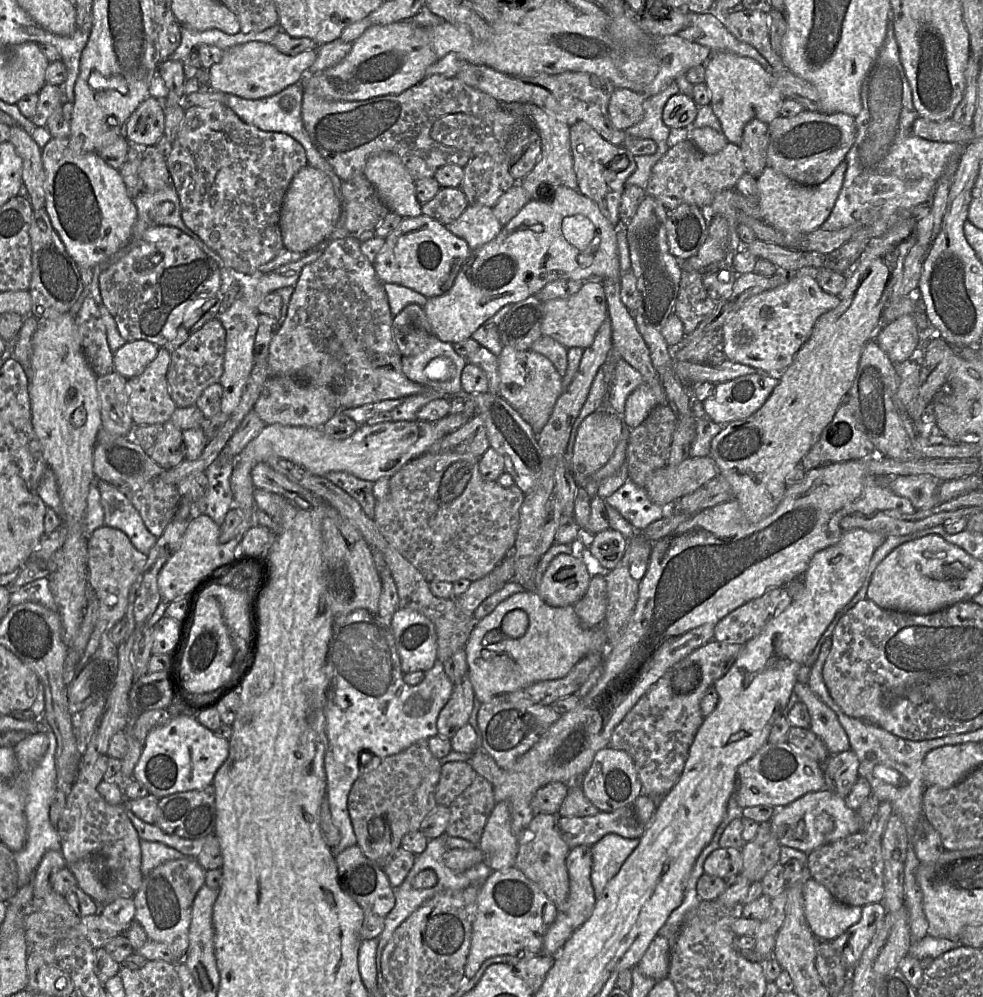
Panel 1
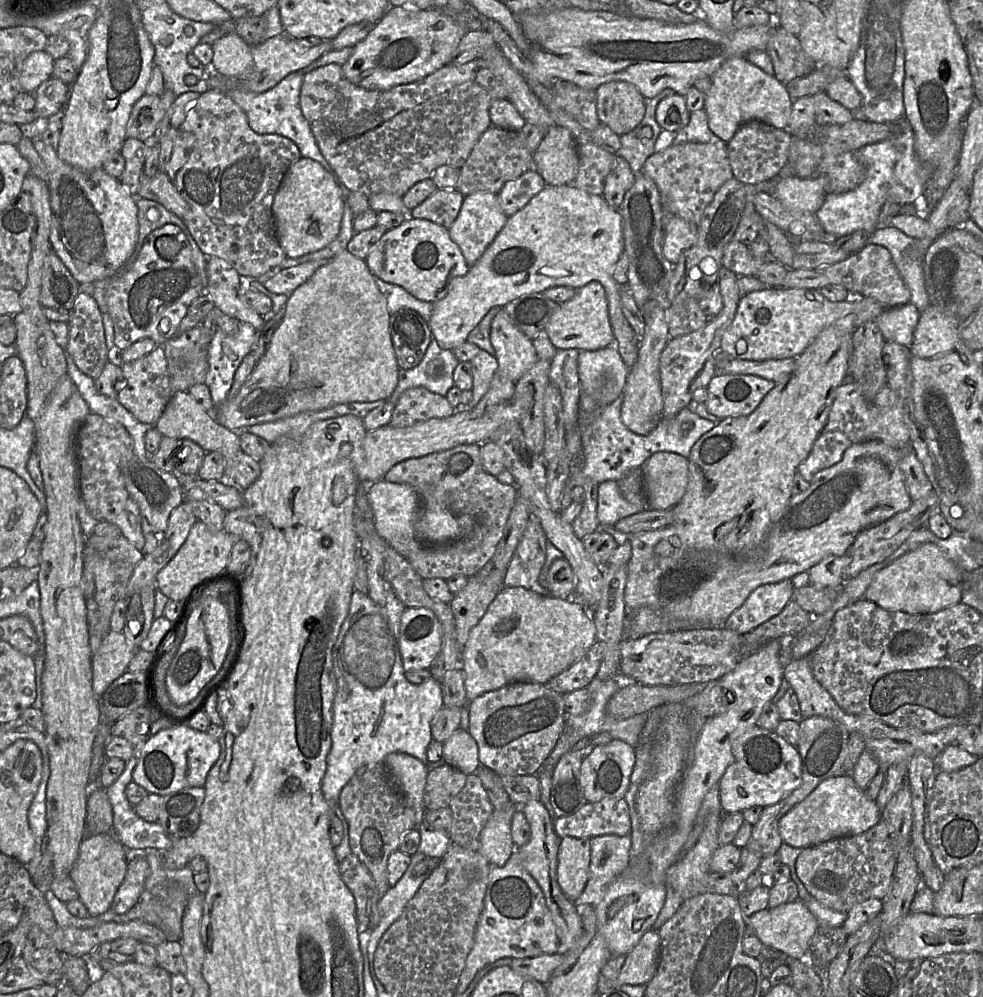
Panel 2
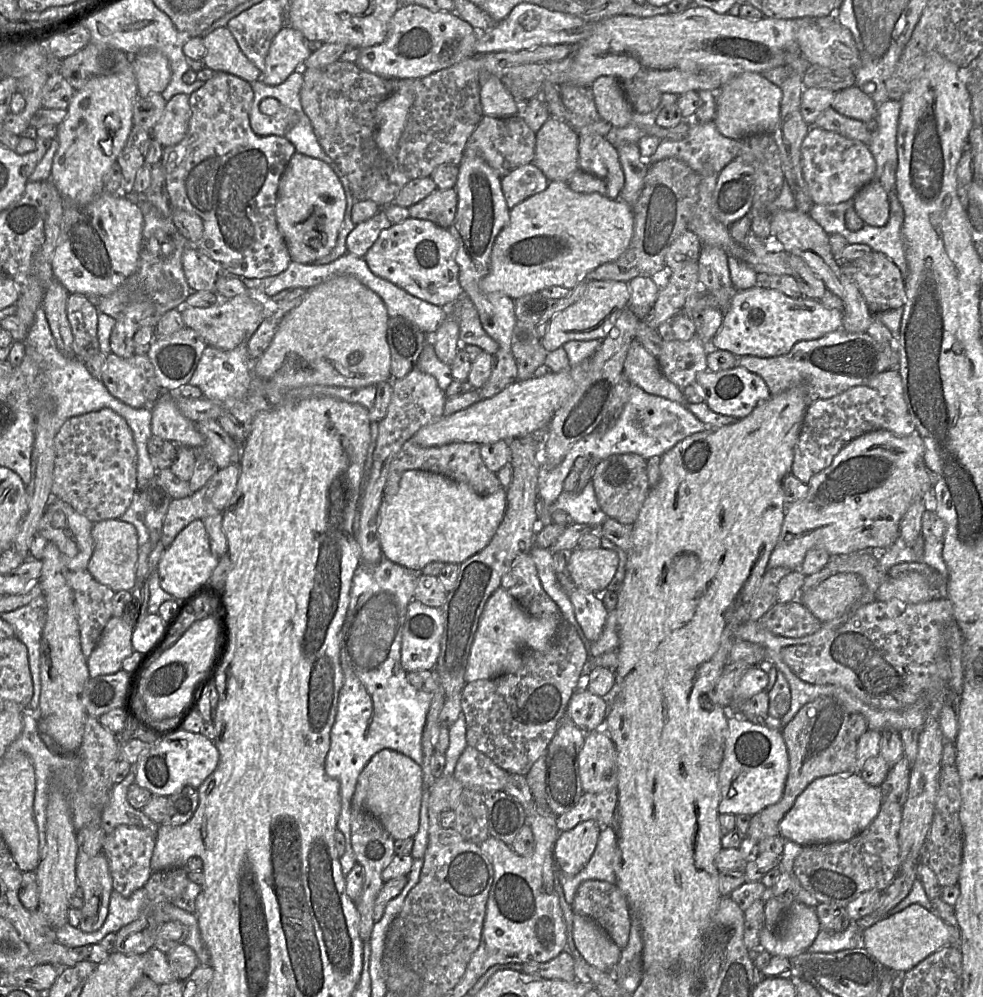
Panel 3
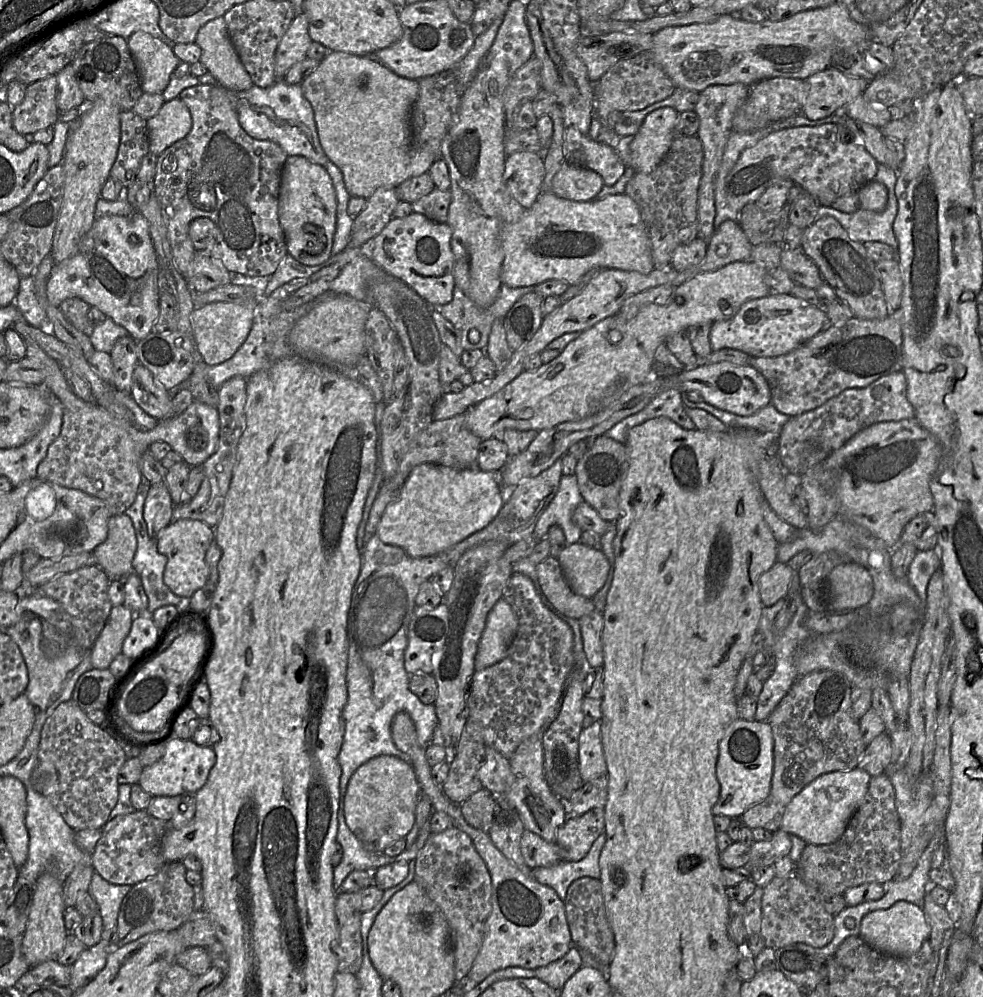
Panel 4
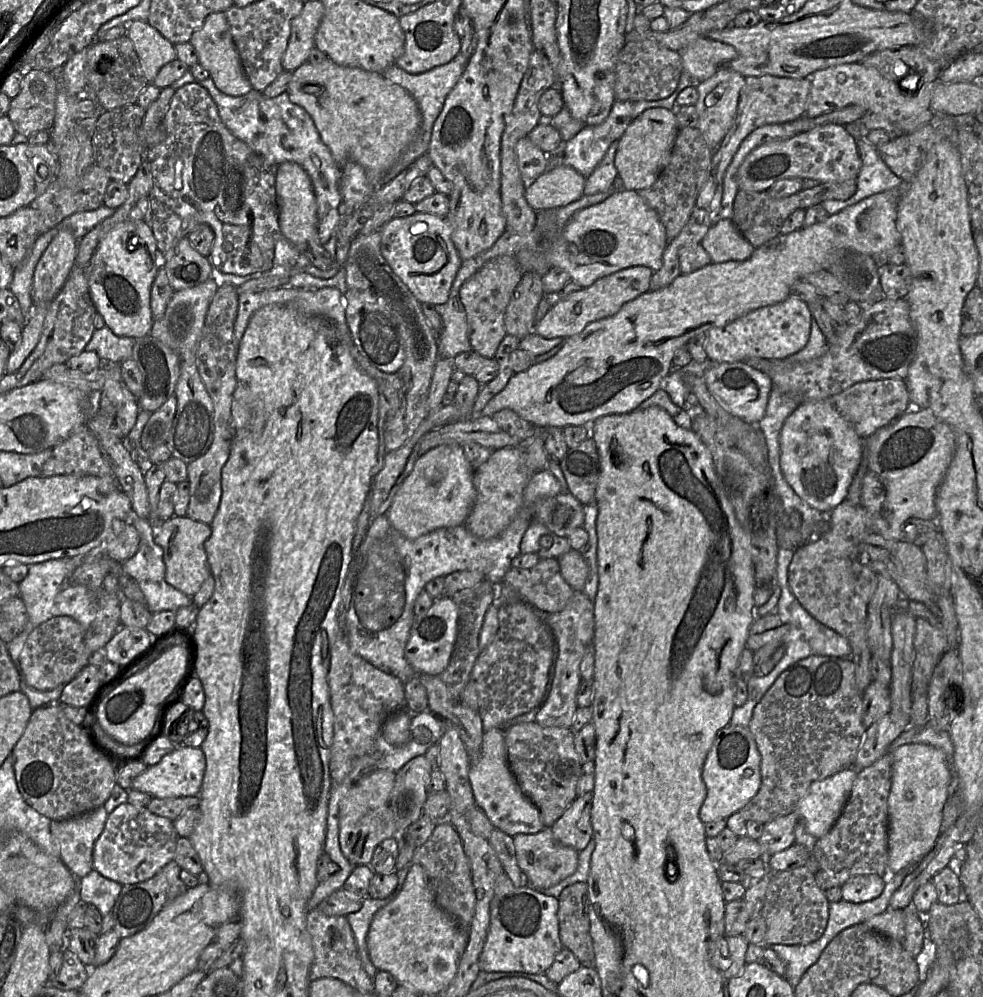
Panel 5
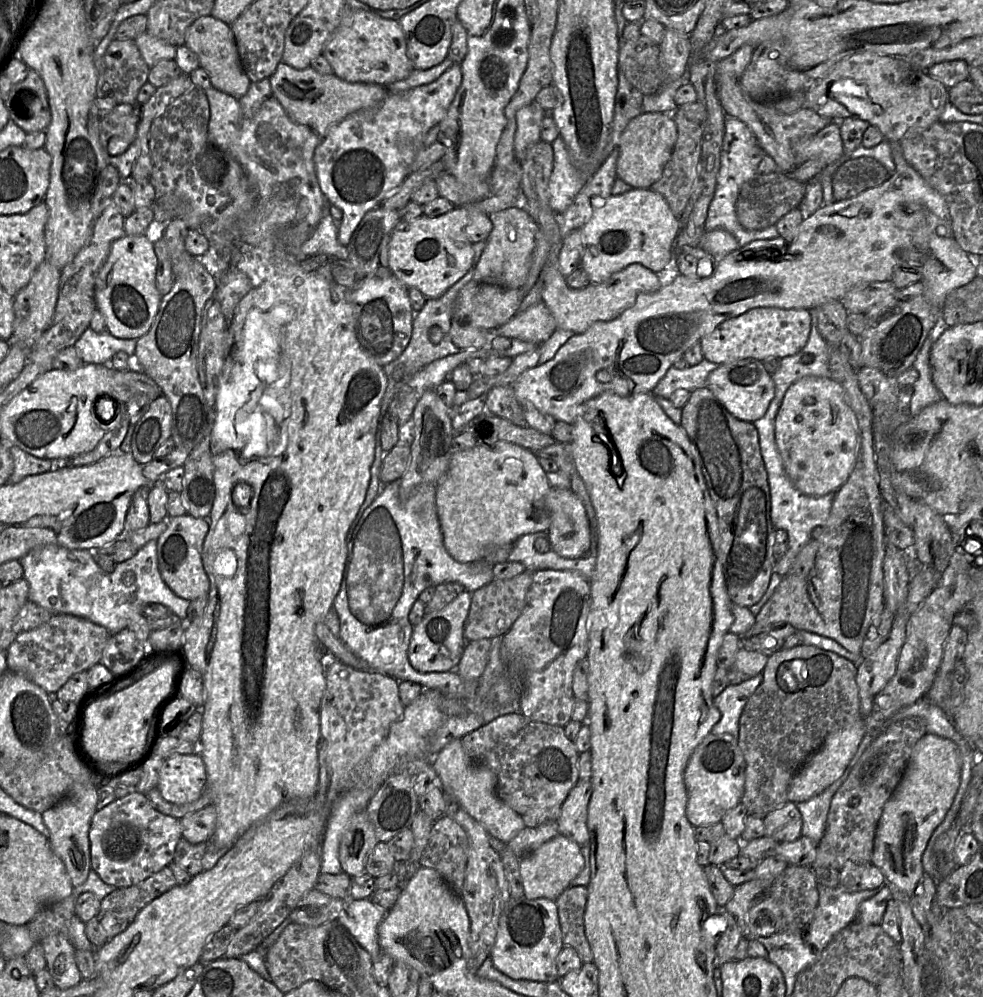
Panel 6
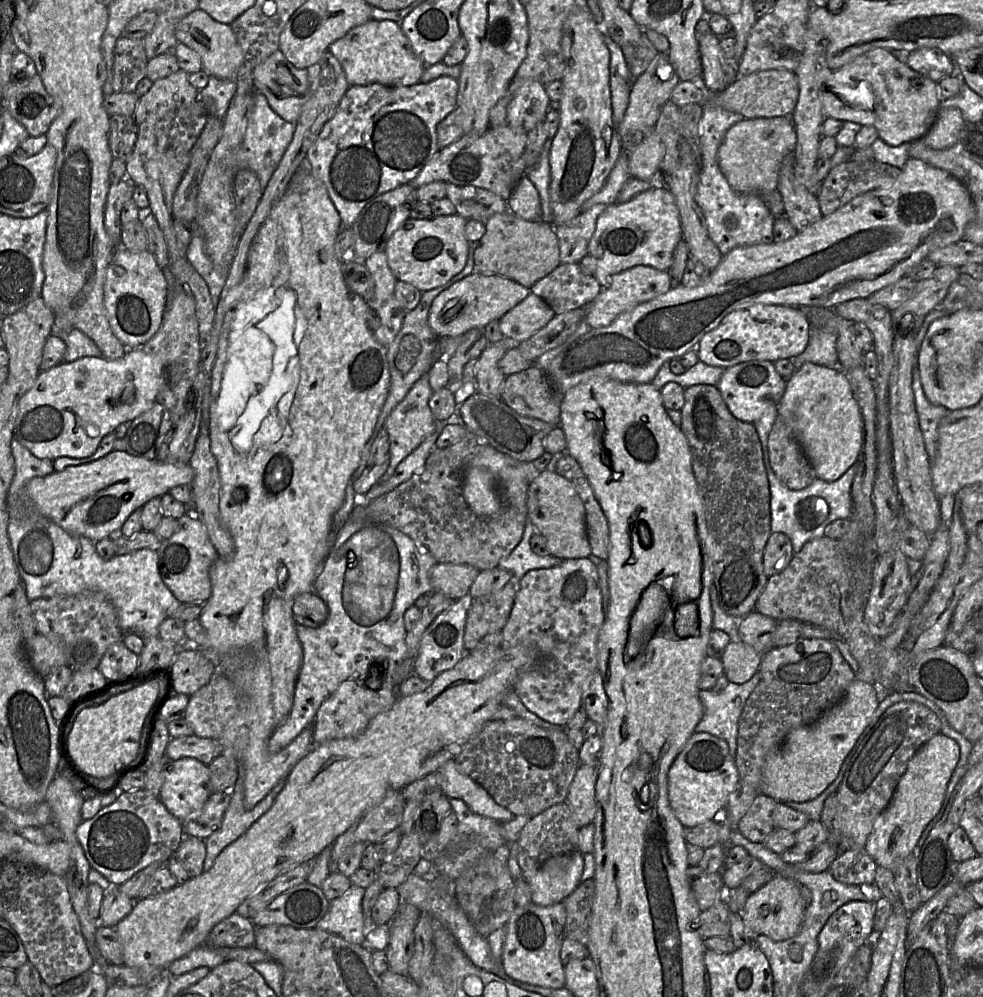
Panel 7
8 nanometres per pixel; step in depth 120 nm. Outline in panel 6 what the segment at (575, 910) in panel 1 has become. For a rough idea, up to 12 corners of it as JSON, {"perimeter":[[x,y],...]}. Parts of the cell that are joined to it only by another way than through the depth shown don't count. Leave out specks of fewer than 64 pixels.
{"perimeter":[[591,780],[578,781],[557,819],[560,834],[589,841]]}

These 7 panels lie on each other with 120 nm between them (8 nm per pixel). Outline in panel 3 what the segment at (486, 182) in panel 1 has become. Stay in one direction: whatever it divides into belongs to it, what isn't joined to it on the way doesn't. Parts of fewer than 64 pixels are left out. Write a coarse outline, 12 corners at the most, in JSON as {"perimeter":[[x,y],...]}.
{"perimeter":[[483,115],[465,155],[502,178],[533,162],[536,133],[522,117]]}

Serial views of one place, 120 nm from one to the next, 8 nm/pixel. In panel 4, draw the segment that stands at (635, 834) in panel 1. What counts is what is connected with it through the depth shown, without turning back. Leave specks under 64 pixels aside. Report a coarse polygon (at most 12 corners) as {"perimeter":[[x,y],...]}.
{"perimeter":[[607,776],[584,782],[568,801],[567,817],[605,807]]}

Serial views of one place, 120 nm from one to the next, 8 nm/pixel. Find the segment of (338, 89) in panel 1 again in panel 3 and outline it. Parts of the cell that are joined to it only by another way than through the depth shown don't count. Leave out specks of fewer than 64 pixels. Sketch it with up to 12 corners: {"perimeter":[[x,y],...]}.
{"perimeter":[[411,4],[356,66],[416,79],[475,56],[479,33]]}

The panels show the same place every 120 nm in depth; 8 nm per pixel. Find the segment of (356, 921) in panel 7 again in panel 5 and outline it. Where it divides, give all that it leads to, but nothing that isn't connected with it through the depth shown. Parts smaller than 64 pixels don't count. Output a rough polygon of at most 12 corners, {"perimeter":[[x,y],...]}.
{"perimeter":[[364,897],[361,908],[346,915],[366,973],[374,979],[367,935],[374,915],[394,899]]}

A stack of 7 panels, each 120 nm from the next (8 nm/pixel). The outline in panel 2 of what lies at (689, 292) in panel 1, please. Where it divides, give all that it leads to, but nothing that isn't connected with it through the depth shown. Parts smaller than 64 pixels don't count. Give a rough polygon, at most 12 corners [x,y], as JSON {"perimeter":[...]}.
{"perimeter":[[691,297],[665,310],[670,338],[690,334],[708,322]]}

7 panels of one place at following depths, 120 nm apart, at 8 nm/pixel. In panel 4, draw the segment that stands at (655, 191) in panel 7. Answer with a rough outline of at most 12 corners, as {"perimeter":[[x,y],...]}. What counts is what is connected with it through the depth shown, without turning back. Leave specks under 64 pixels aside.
{"perimeter":[[549,113],[543,191],[503,230],[503,284],[586,283],[594,269],[650,273],[626,193],[576,202],[551,182],[565,160]]}

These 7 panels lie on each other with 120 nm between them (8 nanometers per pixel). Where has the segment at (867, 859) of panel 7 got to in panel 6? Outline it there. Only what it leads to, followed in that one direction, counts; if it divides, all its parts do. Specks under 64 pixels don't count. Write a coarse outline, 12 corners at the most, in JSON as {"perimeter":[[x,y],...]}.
{"perimeter":[[846,863],[839,885],[850,893],[881,888],[873,863]]}

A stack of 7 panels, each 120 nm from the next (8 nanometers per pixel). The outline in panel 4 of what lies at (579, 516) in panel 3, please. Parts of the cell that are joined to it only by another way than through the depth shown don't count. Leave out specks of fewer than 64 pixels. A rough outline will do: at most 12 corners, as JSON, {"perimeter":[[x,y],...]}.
{"perimeter":[[563,474],[532,537],[558,525],[573,544],[583,531],[572,516],[583,501],[576,476]]}

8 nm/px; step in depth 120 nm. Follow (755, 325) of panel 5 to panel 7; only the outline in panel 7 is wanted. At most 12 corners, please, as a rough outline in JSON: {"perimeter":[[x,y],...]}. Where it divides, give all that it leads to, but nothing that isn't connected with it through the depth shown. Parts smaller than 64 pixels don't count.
{"perimeter":[[797,306],[727,314],[696,346],[729,368],[804,352],[810,322]]}

